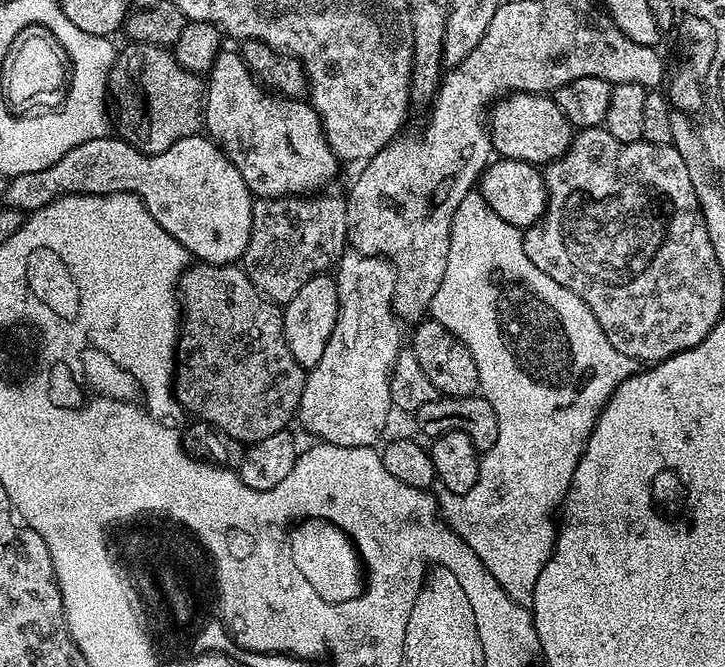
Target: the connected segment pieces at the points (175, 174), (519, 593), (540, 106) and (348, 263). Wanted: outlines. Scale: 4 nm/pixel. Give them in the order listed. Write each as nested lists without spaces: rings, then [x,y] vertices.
[[[109,134],[90,142],[82,142],[68,152],[59,153],[54,162],[45,164],[48,164],[45,168],[36,166],[30,172],[11,177],[13,180],[4,188],[3,207],[17,208],[19,212],[31,214],[42,210],[59,196],[105,196],[129,192],[147,206],[150,218],[154,218],[154,222],[158,222],[158,226],[162,226],[166,234],[178,238],[178,242],[186,246],[189,257],[197,261],[205,264],[236,264],[250,242],[254,197],[248,191],[246,182],[242,182],[242,174],[238,174],[235,166],[224,157],[222,149],[216,147],[207,135],[197,134],[182,138],[182,142],[174,142],[170,150],[162,150],[149,156],[132,144],[127,144],[125,140]]]
[[[476,190],[468,192],[466,198],[458,202],[458,210],[454,214],[450,230],[450,258],[446,258],[446,274],[442,274],[442,286],[438,286],[438,294],[434,294],[432,299],[430,316],[442,326],[446,326],[446,330],[450,330],[450,334],[457,336],[466,346],[466,350],[470,350],[474,366],[478,366],[479,395],[483,396],[486,402],[490,402],[490,406],[494,406],[494,414],[498,414],[498,442],[494,442],[490,451],[481,455],[478,482],[474,482],[474,486],[470,486],[466,494],[441,491],[438,496],[440,514],[456,531],[458,538],[462,538],[462,542],[466,542],[466,546],[470,546],[470,550],[478,554],[482,566],[486,566],[486,570],[494,574],[494,578],[500,583],[502,590],[506,590],[508,597],[515,604],[531,605],[538,574],[542,574],[542,566],[546,566],[556,545],[556,519],[574,478],[574,470],[584,453],[586,442],[594,430],[596,419],[600,417],[600,411],[606,406],[614,390],[618,390],[618,386],[622,386],[622,382],[629,380],[633,372],[637,371],[637,361],[610,346],[610,338],[606,338],[602,326],[598,326],[598,318],[594,318],[590,306],[586,306],[586,302],[582,302],[578,294],[566,290],[566,286],[558,286],[558,282],[554,282],[550,274],[542,274],[542,270],[538,270],[538,266],[534,266],[534,262],[526,258],[523,231],[510,226],[510,222],[502,222],[502,218],[498,218],[498,214],[494,214],[490,206],[486,206],[486,202]]]
[[[513,92],[493,103],[487,117],[492,150],[497,157],[506,160],[521,160],[527,164],[547,166],[572,144],[572,123],[562,114],[555,99],[548,94]]]
[[[355,250],[345,251],[334,268],[334,279],[338,290],[338,318],[334,330],[330,330],[330,342],[322,350],[318,366],[307,369],[304,377],[304,389],[300,399],[298,424],[317,441],[347,448],[370,448],[384,432],[388,419],[394,415],[390,378],[392,367],[402,351],[400,344],[401,321],[397,320],[392,309],[396,269],[381,256],[367,256]]]

